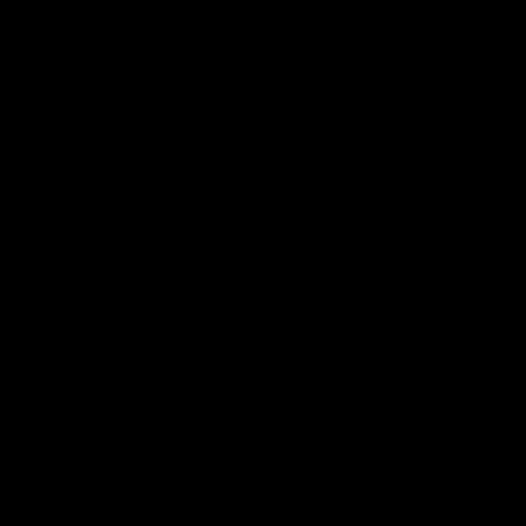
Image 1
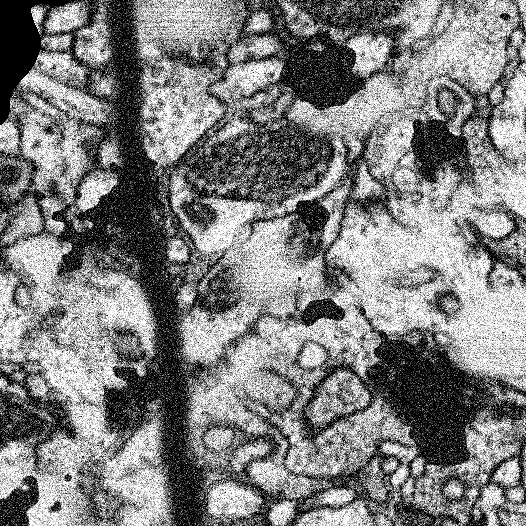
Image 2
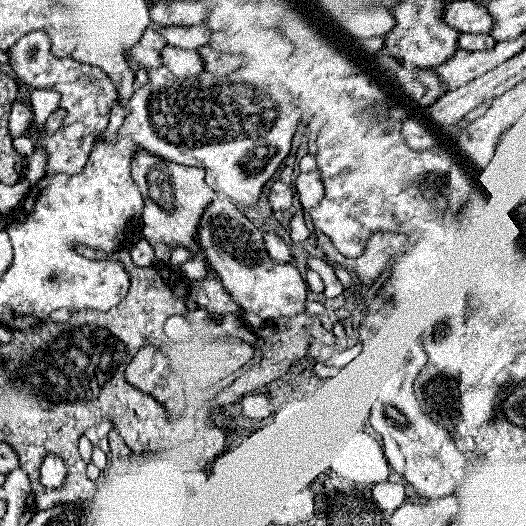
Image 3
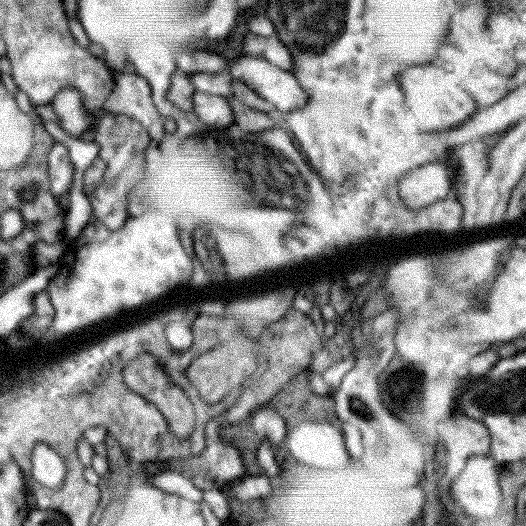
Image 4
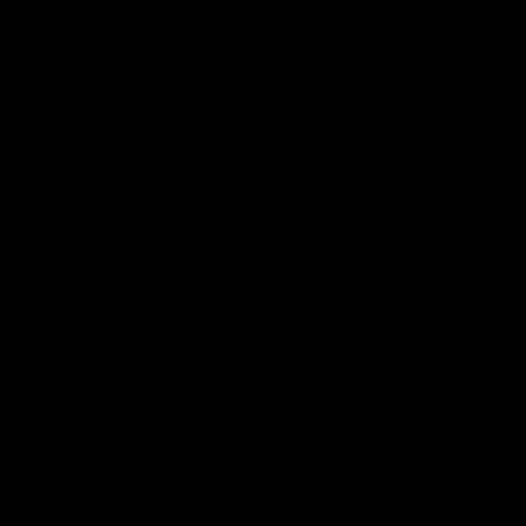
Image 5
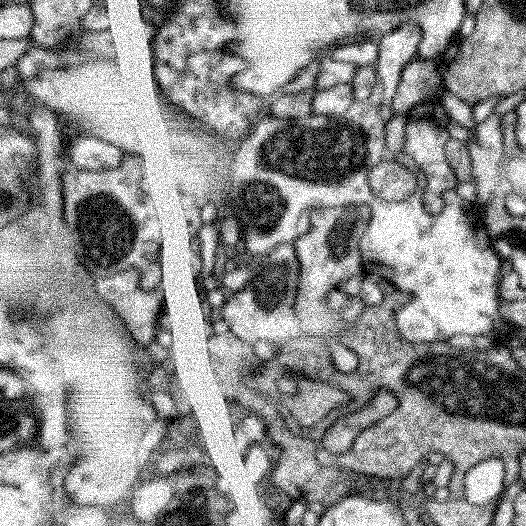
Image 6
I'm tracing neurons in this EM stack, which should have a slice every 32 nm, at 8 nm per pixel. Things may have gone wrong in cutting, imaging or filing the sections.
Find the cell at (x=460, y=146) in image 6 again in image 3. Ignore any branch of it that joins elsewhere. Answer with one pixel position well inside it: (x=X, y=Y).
(x=54, y=121)

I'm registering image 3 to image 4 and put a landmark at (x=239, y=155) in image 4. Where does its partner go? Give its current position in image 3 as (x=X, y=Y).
(x=207, y=102)

